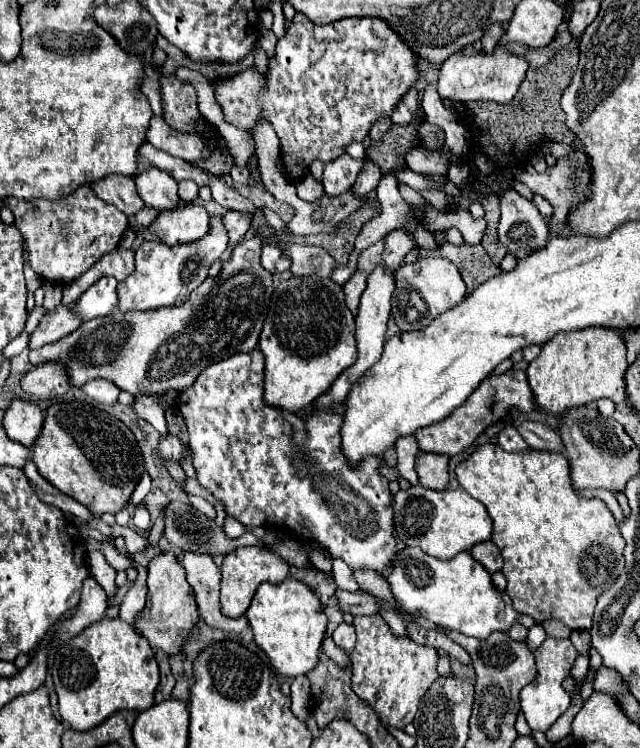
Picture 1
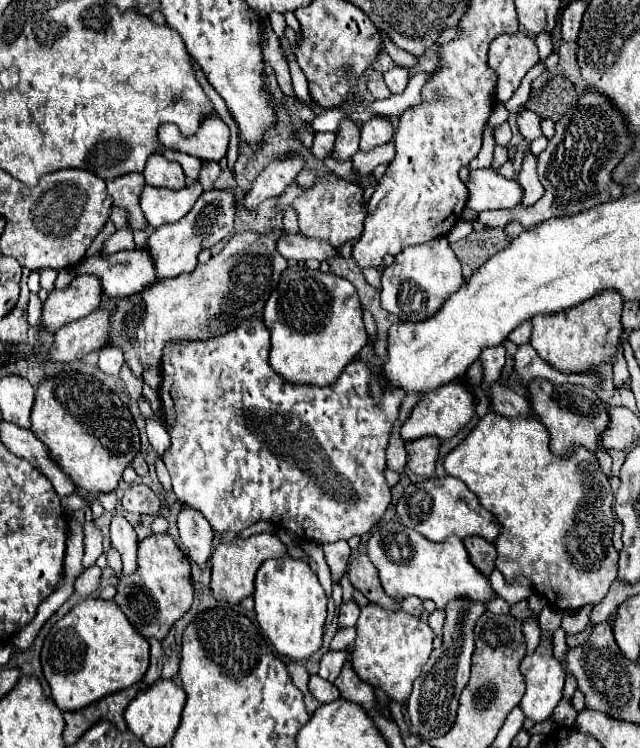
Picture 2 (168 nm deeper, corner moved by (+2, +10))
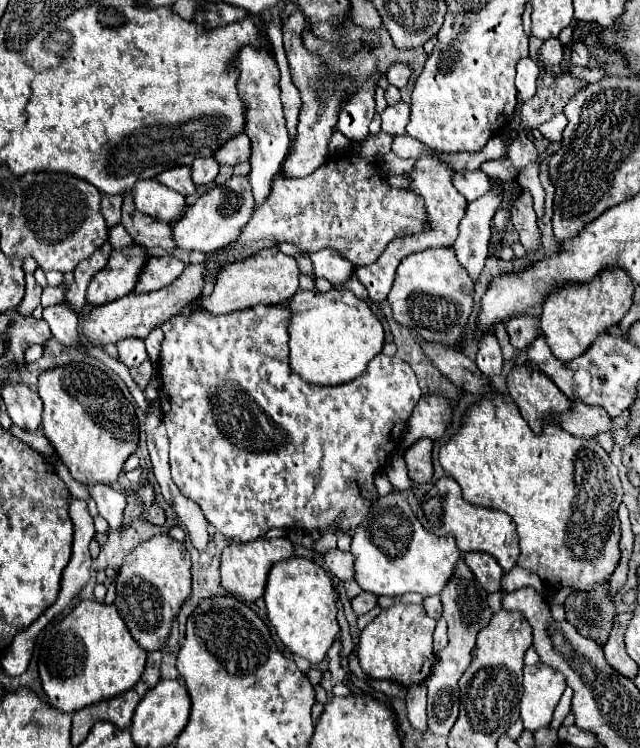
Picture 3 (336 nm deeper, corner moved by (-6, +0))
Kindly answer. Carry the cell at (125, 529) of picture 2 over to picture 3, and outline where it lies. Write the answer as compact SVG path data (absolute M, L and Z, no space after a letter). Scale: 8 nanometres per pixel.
M93 484L85 486L91 494L91 498L97 502L99 514L109 522L111 530L117 532L123 524L123 510L125 510L125 496L117 492L109 484Z

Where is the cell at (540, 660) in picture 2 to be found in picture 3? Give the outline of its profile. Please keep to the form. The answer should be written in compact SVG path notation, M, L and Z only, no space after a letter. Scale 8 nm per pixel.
M541 662L523 668L521 720L527 730L535 732L549 726L565 686L565 676Z

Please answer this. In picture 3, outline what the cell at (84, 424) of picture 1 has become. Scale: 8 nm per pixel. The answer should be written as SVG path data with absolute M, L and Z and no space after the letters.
M85 356L83 362L71 362L65 366L43 370L39 374L39 396L45 404L43 432L53 444L57 456L69 468L71 476L83 484L115 484L125 460L131 452L135 452L139 444L139 426L133 404L119 388L119 380L113 370L93 356Z

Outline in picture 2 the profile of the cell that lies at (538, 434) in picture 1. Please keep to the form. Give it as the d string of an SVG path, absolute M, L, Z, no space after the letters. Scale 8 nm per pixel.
M499 382L493 384L491 388L493 394L493 408L497 414L505 416L505 418L517 418L517 416L533 416L531 404L527 398L515 394L509 388L499 386Z

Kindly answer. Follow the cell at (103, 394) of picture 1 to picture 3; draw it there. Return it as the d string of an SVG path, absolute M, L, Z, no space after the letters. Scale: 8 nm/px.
M123 338L119 344L119 360L131 368L131 366L139 366L145 358L147 358L147 352L145 352L145 342L141 338Z

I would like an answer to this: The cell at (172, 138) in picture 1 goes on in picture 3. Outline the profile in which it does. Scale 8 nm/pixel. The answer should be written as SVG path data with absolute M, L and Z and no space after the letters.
M237 134L225 146L221 146L221 150L217 150L215 160L219 164L235 166L239 162L249 160L249 156L251 156L251 142L249 142L249 138L245 134Z

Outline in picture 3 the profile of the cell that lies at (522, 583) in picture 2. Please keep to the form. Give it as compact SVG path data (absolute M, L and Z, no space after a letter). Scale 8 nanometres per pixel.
M515 566L509 574L503 576L503 590L517 590L517 588L525 588L525 586L533 586L535 590L539 590L543 594L543 586L541 586L541 578L537 578L537 574Z

